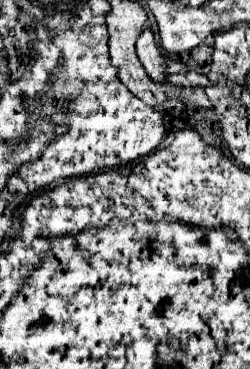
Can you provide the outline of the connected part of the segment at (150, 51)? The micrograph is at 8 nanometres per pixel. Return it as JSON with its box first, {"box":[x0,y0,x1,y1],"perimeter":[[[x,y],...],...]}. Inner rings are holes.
{"box":[136,25,186,83],"perimeter":[[[148,25],[144,27],[144,31],[142,31],[142,35],[140,35],[138,43],[136,43],[136,51],[138,51],[138,57],[140,57],[148,77],[152,81],[156,81],[156,83],[166,83],[166,77],[172,75],[172,73],[186,73],[184,63],[170,59],[168,55],[164,55],[156,47],[154,35],[152,35]]]}

